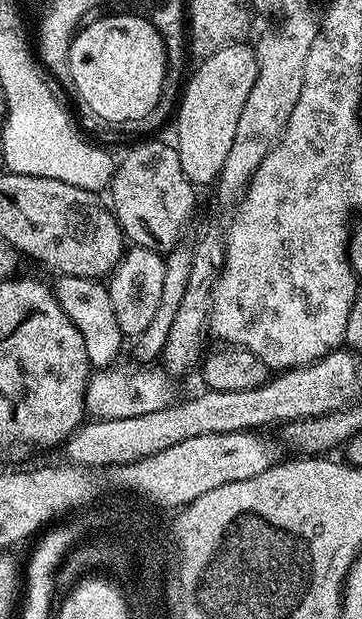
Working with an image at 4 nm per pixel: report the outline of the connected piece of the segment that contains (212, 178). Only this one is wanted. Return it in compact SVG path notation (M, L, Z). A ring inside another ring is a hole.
M239 42L216 50L216 54L197 65L195 72L193 69L189 73L181 89L176 105L176 147L180 154L180 166L195 186L213 185L217 181L224 161L228 159L228 149L236 138L236 126L240 123L244 102L248 102L248 94L252 90L252 82L256 82L258 70L257 51L248 45Z

